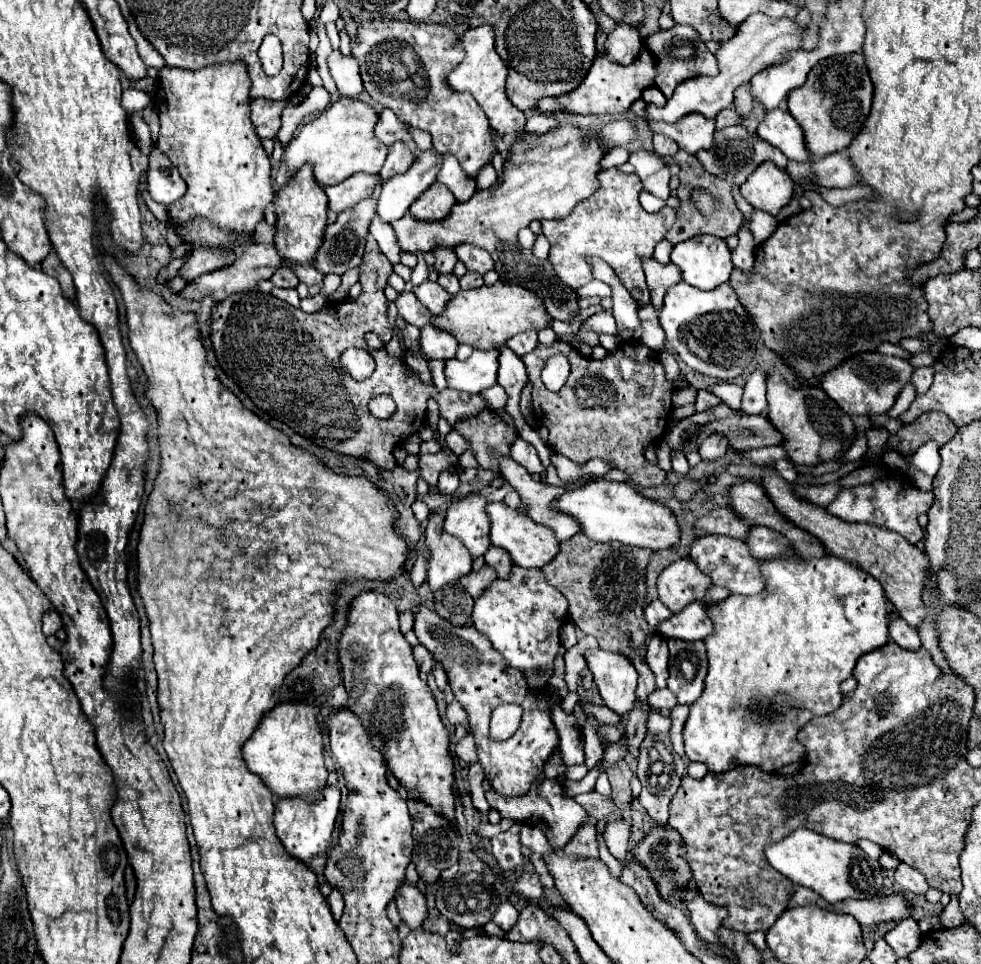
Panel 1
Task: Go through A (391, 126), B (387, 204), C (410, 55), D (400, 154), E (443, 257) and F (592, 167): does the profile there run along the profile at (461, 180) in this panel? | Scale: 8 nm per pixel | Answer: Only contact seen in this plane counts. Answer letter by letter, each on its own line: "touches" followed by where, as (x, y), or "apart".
A: apart
B: touches (438, 167)
C: touches (459, 164)
D: apart
E: apart
F: touches (468, 199)

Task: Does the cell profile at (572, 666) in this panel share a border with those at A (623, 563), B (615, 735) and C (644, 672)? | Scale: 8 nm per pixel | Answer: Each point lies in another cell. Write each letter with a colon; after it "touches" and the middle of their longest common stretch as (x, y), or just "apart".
A: touches (594, 638)
B: apart
C: apart

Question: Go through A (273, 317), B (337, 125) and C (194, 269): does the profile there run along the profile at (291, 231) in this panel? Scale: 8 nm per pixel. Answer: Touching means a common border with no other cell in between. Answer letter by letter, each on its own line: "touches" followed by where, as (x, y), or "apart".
A: apart
B: touches (312, 174)
C: apart

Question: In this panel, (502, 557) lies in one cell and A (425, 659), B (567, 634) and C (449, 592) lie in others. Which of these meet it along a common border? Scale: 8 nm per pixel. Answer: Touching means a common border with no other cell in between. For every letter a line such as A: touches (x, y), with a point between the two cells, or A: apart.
A: apart
B: apart
C: apart

